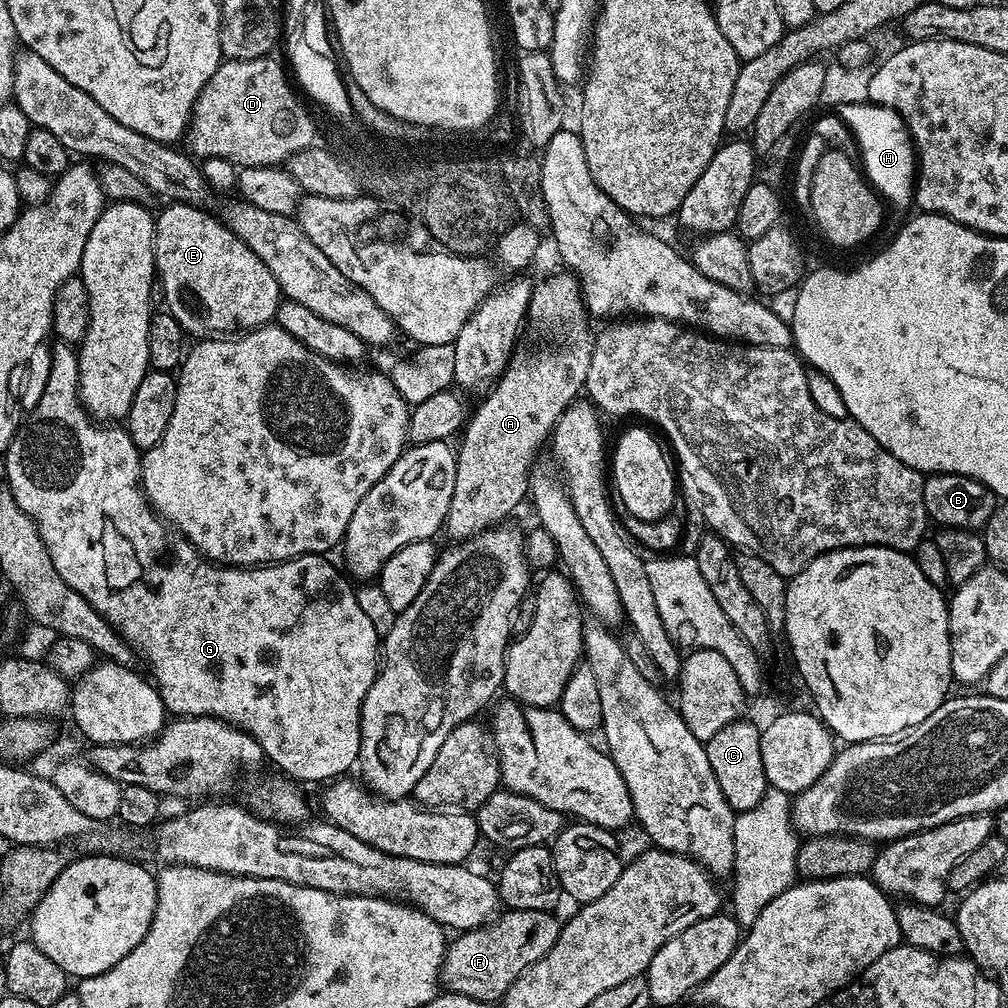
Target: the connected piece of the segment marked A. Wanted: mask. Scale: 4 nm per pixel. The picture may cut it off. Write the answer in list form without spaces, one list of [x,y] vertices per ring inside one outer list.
[[[571,274],[563,275],[552,276],[541,284],[537,283],[532,289],[526,324],[529,329],[532,327],[536,331],[537,338],[541,340],[540,346],[529,354],[528,360],[516,358],[508,364],[499,380],[491,385],[487,393],[489,396],[481,402],[476,413],[473,411],[467,417],[463,426],[462,435],[459,437],[460,448],[458,444],[455,449],[454,494],[450,498],[450,510],[446,514],[443,527],[445,533],[449,532],[453,536],[453,541],[471,540],[487,528],[507,521],[508,515],[523,500],[525,503],[530,492],[532,470],[537,463],[536,454],[540,446],[543,442],[545,445],[551,437],[564,411],[576,403],[585,391],[584,383],[586,374],[590,374],[594,336],[591,331],[588,333],[590,316],[582,299],[579,280]]]

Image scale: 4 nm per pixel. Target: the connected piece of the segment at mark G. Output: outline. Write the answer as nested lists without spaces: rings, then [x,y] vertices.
[[[56,342],[52,348],[52,365],[48,368],[48,381],[44,384],[44,389],[40,392],[40,397],[36,400],[36,405],[32,408],[32,413],[27,413],[26,427],[17,435],[15,441],[9,446],[7,452],[3,453],[2,471],[8,475],[8,485],[14,494],[14,502],[18,502],[18,506],[22,506],[22,510],[26,514],[30,514],[30,518],[36,521],[36,529],[42,538],[42,542],[46,546],[46,550],[50,554],[50,562],[54,562],[54,570],[58,570],[58,574],[62,577],[62,582],[66,582],[66,586],[70,586],[70,590],[78,590],[78,594],[82,594],[82,598],[86,598],[86,602],[90,602],[90,606],[94,610],[98,610],[98,614],[104,619],[112,623],[113,628],[120,634],[120,639],[126,641],[131,646],[133,652],[141,661],[148,663],[150,679],[155,684],[156,689],[160,691],[160,697],[164,703],[165,709],[173,717],[183,718],[185,716],[213,716],[215,720],[225,720],[228,724],[232,724],[235,728],[240,728],[243,732],[249,732],[253,738],[262,746],[265,757],[269,761],[273,760],[278,767],[281,768],[285,777],[291,778],[293,781],[300,780],[324,780],[323,782],[332,782],[337,778],[343,777],[347,768],[355,769],[360,758],[360,703],[366,698],[366,694],[370,690],[370,686],[376,681],[378,675],[378,649],[381,647],[382,638],[374,630],[374,622],[372,621],[369,609],[360,605],[360,600],[356,597],[354,589],[348,585],[349,577],[343,571],[339,572],[334,565],[328,561],[329,557],[324,554],[301,556],[294,560],[285,560],[279,564],[265,564],[263,566],[225,566],[215,562],[209,562],[188,539],[177,532],[175,528],[169,526],[165,521],[161,520],[152,510],[151,504],[144,496],[144,490],[140,487],[140,461],[142,459],[141,449],[134,446],[134,442],[130,438],[127,427],[109,426],[104,422],[97,422],[89,416],[87,410],[80,402],[80,371],[78,370],[78,352],[73,345],[63,342]]]

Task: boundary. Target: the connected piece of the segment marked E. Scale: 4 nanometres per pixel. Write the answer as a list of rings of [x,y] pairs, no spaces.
[[[172,202],[167,205],[161,216],[155,217],[156,233],[152,239],[152,253],[156,259],[154,269],[158,277],[158,288],[164,291],[164,300],[167,311],[181,328],[191,329],[192,312],[188,309],[188,304],[184,301],[184,295],[189,292],[194,299],[200,303],[200,308],[204,311],[204,324],[208,328],[213,328],[216,334],[243,334],[254,328],[262,328],[265,324],[275,321],[276,311],[282,303],[282,293],[274,274],[266,270],[266,262],[242,242],[224,223],[223,219],[211,216],[208,212],[203,212],[203,207],[186,204],[183,202]]]

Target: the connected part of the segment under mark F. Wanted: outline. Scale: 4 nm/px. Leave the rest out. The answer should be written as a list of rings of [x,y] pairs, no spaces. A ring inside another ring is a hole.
[[[542,910],[505,913],[505,916],[497,915],[483,928],[459,933],[457,940],[447,945],[438,977],[444,992],[457,992],[475,1000],[499,1001],[514,981],[558,942],[562,920],[556,914]]]

